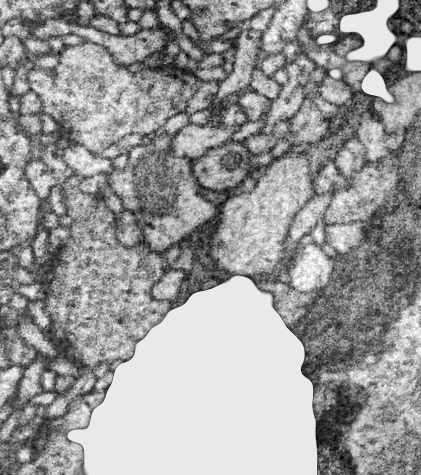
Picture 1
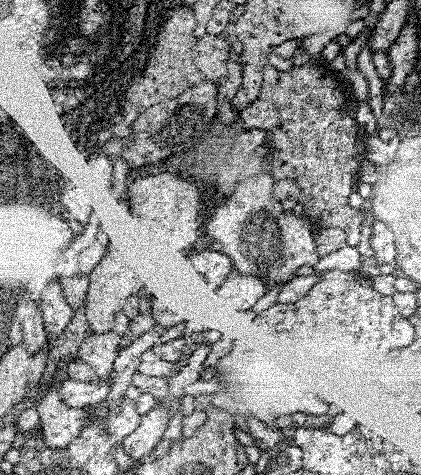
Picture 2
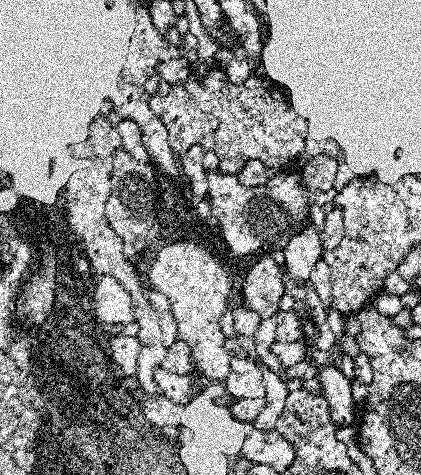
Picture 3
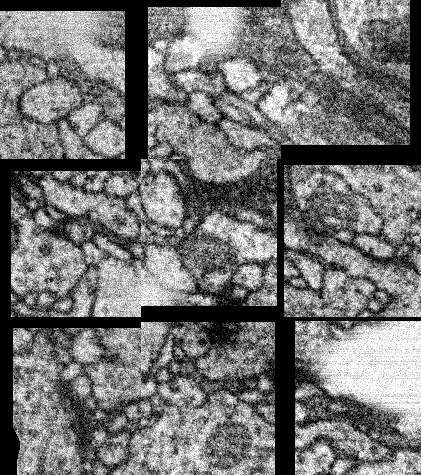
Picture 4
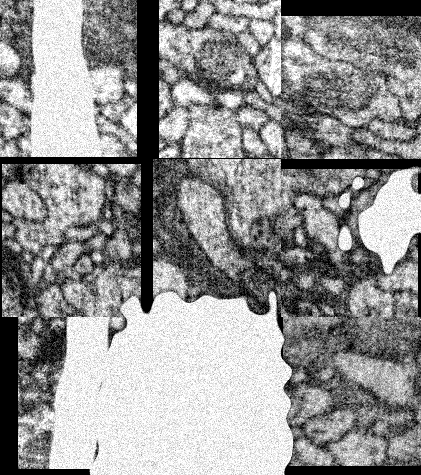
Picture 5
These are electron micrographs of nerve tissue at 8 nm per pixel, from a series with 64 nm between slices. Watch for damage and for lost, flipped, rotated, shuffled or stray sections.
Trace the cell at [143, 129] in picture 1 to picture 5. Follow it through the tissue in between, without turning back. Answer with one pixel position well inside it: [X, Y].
[73, 196]

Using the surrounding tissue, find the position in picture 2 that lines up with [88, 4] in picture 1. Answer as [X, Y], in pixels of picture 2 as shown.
[337, 441]

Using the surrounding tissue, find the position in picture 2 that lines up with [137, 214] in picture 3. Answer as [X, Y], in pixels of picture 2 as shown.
[173, 133]

